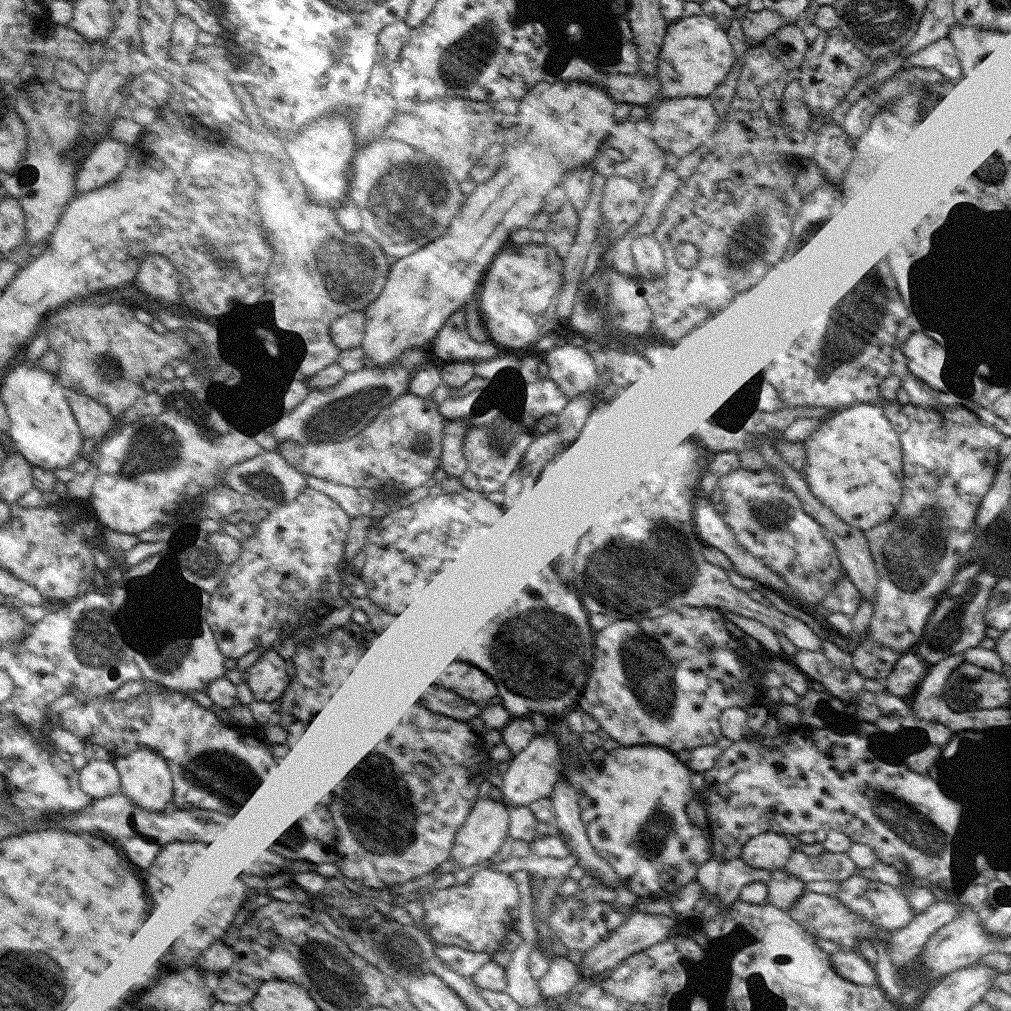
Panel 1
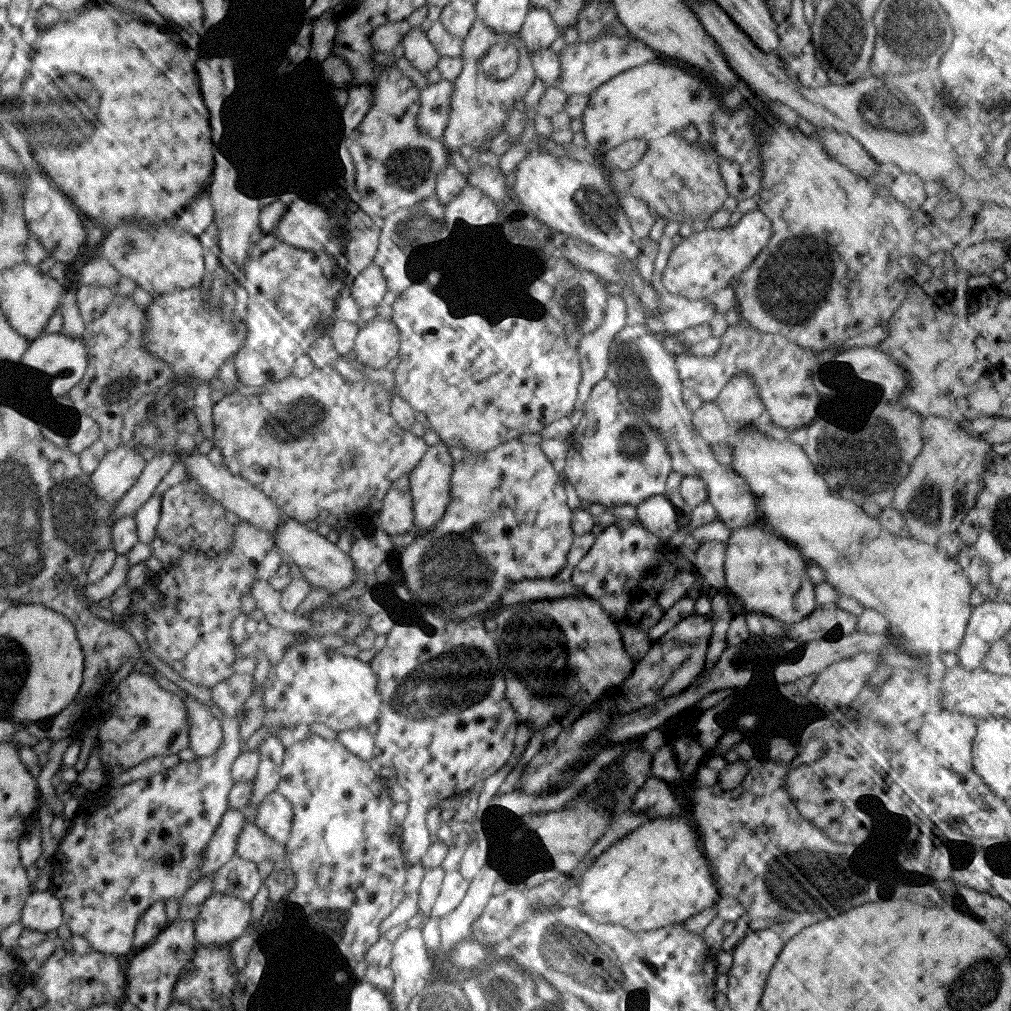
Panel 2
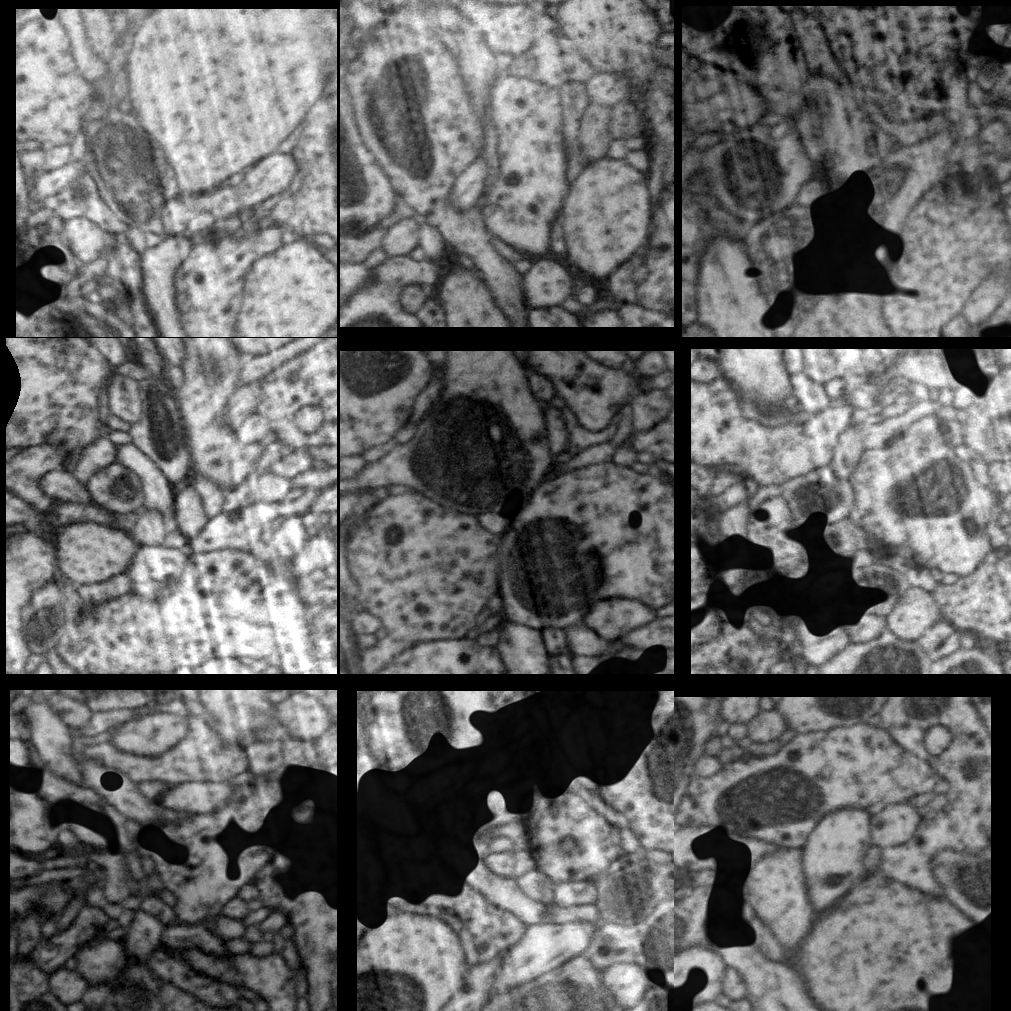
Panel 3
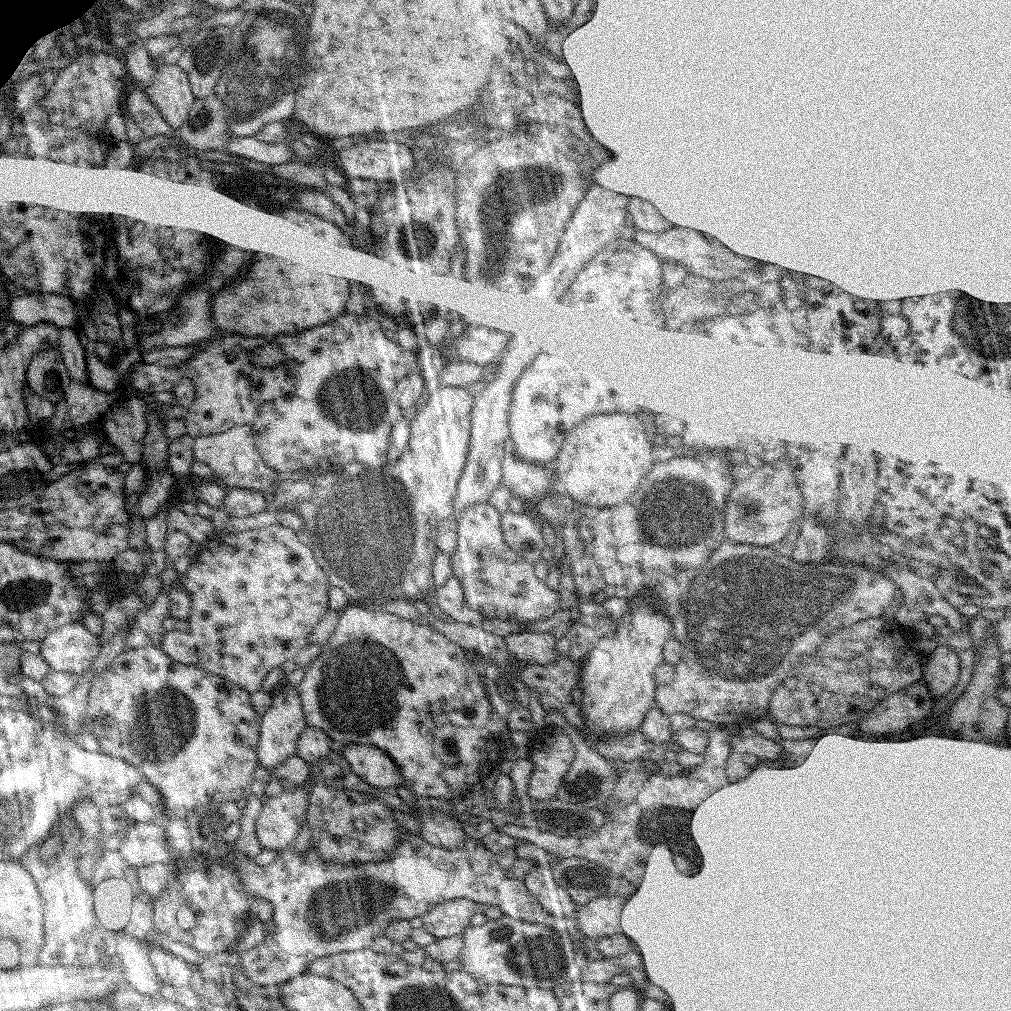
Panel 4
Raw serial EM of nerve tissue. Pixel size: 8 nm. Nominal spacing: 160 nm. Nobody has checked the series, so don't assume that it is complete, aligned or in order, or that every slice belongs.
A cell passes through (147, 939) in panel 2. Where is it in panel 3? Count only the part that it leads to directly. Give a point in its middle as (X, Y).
(195, 797)

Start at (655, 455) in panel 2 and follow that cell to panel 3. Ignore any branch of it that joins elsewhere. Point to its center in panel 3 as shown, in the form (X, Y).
(711, 433)

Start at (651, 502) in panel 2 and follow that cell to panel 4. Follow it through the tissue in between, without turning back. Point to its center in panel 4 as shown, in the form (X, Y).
(520, 533)

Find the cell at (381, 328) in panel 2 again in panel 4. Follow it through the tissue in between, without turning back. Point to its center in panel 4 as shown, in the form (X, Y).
(449, 919)

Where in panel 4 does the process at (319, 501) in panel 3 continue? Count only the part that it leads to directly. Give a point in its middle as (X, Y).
(240, 504)

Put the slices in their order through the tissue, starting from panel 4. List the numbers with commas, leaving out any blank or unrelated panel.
4, 3, 1, 2

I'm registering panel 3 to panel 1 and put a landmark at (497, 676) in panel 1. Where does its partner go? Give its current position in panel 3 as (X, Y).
(596, 592)

